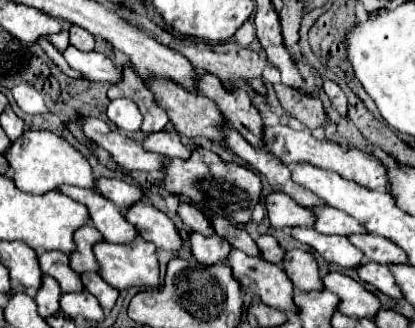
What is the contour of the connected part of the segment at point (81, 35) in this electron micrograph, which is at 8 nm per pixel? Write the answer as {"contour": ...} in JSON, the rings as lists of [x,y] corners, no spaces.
{"contour":[[[71,26],[69,28],[69,34],[71,34],[71,46],[83,50],[83,52],[91,52],[95,50],[95,36],[79,26]]]}

